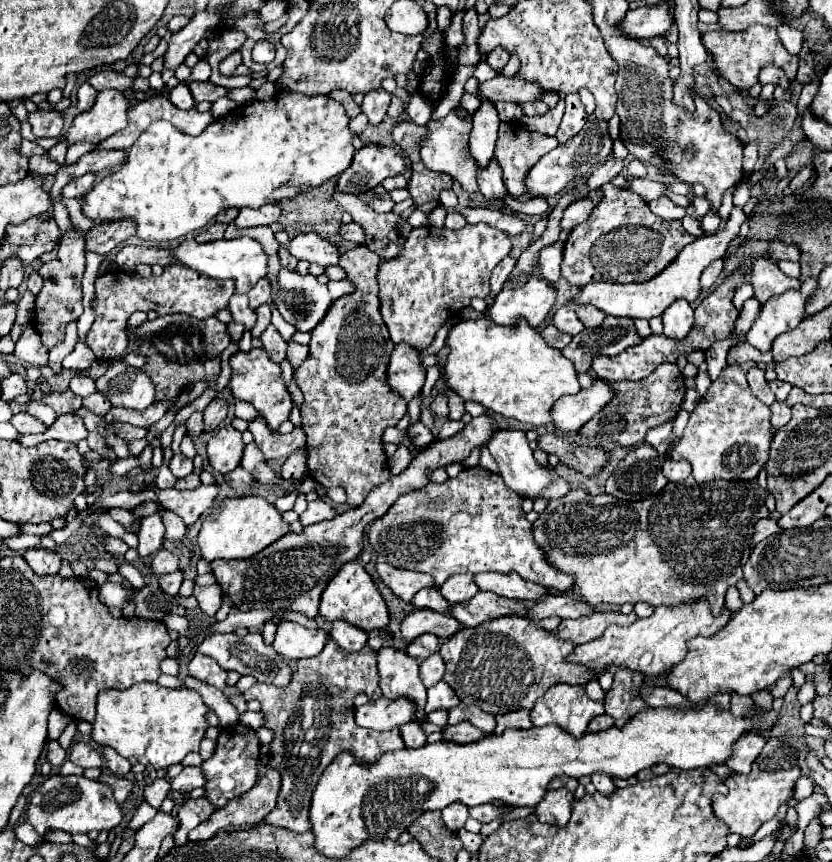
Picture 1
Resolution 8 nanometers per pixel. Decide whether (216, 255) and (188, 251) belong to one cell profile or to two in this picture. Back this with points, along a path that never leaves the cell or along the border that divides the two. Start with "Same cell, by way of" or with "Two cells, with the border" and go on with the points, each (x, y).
Same cell, by way of (203, 250)

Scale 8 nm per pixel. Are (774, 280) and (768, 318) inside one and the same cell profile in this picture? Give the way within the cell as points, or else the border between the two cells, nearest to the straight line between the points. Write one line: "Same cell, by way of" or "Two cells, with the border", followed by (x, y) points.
Two cells, with the border (762, 303), (765, 303), (767, 300), (770, 300), (775, 296), (780, 296), (781, 294), (788, 292), (789, 290), (799, 289), (799, 279)

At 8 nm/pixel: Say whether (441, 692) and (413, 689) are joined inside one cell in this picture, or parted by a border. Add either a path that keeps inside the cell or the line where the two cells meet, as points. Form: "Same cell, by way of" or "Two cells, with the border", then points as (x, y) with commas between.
Two cells, with the border (428, 689), (425, 706), (425, 712), (428, 715)

